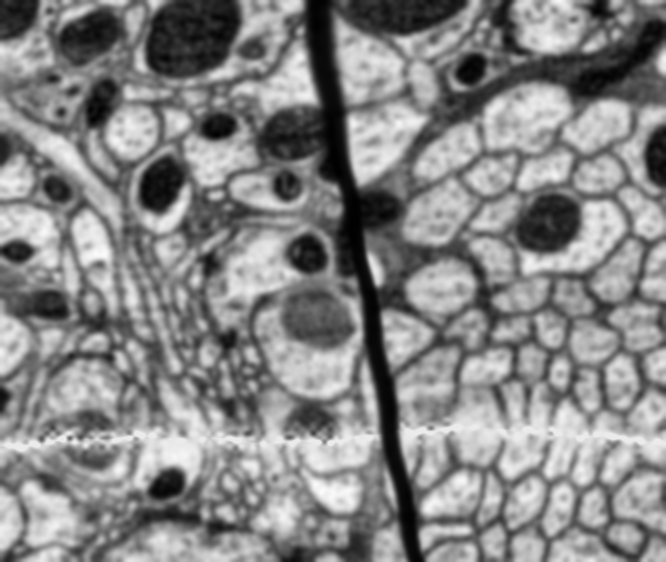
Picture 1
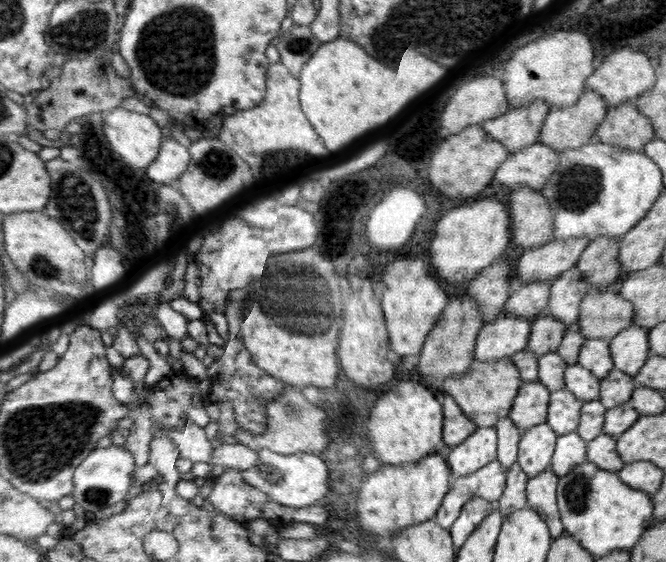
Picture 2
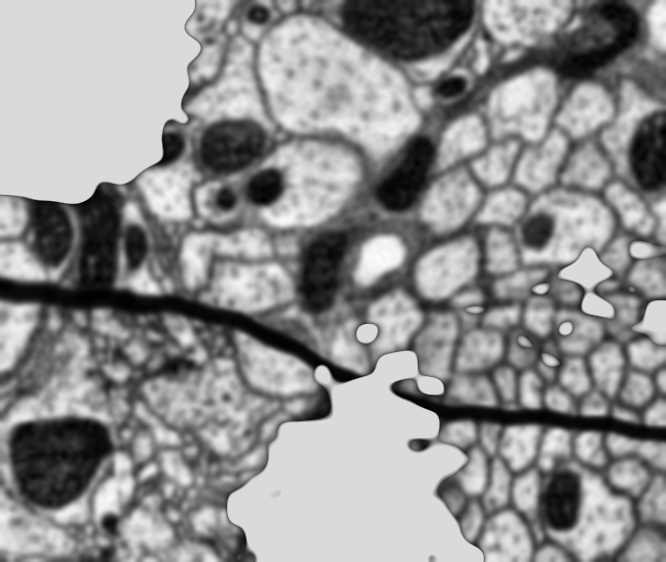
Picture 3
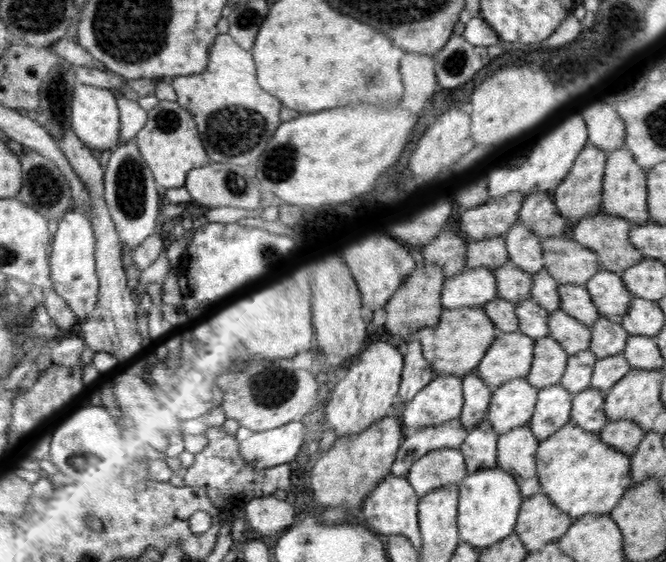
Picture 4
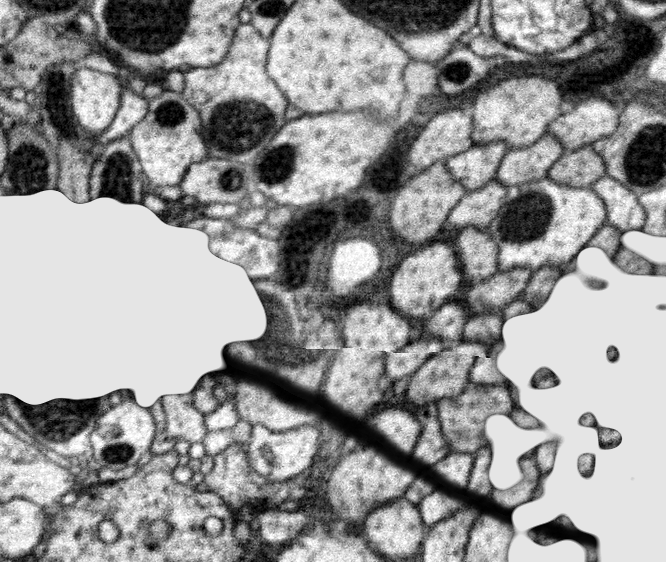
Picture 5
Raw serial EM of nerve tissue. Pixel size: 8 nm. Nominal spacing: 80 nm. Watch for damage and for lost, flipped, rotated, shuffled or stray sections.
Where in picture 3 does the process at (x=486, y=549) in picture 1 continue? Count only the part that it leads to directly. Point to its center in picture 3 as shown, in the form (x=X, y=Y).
(x=499, y=494)

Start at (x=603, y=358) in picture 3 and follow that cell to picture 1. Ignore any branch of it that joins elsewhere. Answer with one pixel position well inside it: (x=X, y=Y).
(x=623, y=386)

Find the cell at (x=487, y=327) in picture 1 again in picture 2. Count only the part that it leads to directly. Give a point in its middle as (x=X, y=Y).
(x=491, y=287)

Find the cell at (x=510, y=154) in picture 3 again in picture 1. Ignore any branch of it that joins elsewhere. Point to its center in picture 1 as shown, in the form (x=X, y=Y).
(x=493, y=175)

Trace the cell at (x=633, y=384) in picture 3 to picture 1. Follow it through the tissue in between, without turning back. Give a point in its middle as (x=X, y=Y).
(x=652, y=409)

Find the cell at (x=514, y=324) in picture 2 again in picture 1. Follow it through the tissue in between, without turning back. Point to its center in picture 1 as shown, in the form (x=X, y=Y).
(x=492, y=366)

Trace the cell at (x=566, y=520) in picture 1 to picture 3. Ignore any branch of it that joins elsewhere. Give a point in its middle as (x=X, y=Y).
(x=558, y=444)

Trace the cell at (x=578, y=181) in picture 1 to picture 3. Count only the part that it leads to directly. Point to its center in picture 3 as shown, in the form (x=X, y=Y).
(x=588, y=168)

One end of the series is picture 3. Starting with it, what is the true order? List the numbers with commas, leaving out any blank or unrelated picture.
3, 2, 5, 4, 1

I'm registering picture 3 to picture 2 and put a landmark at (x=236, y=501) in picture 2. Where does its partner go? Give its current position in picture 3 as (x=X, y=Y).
(x=210, y=523)

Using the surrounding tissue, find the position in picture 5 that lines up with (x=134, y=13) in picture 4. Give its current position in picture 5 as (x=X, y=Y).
(x=153, y=1)

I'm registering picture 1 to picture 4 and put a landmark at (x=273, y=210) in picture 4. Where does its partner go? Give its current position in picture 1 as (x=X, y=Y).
(x=316, y=209)

